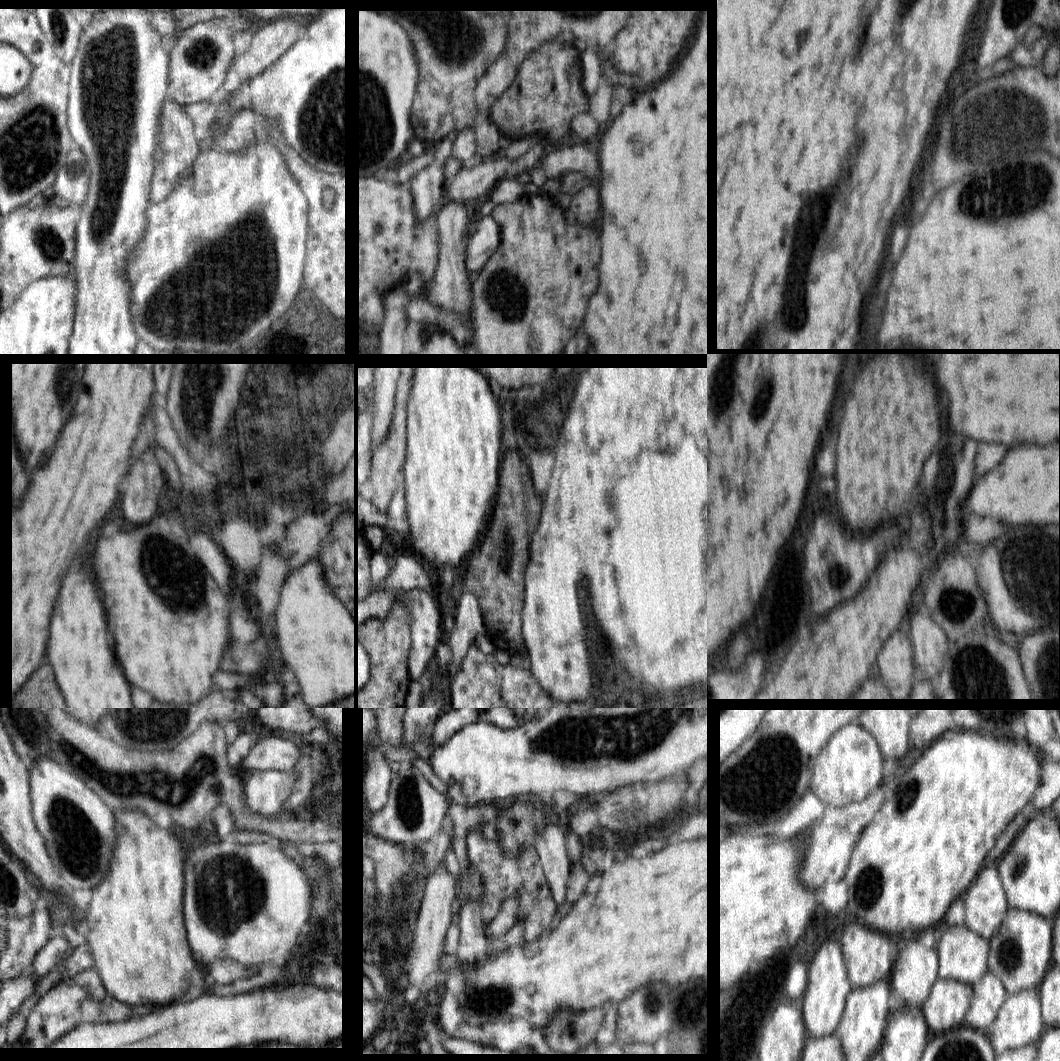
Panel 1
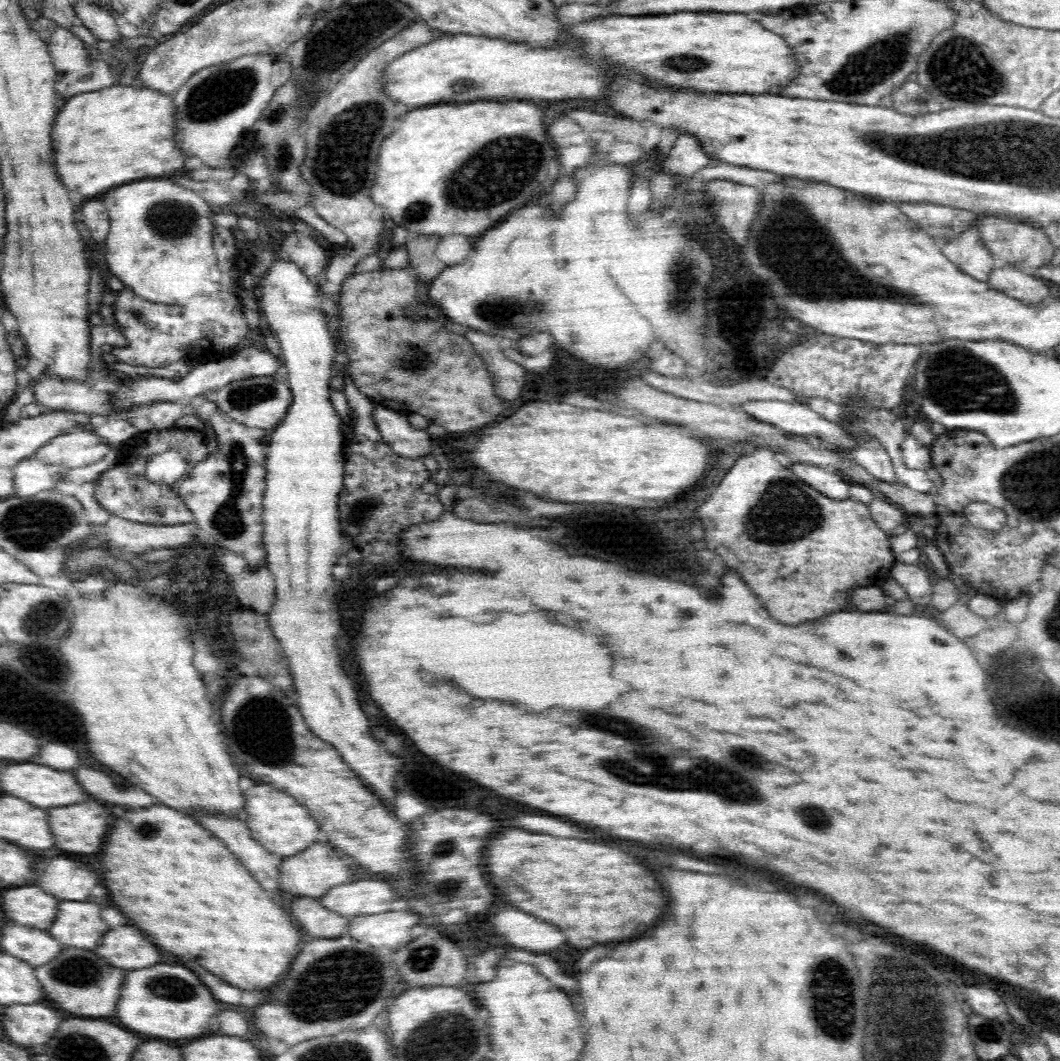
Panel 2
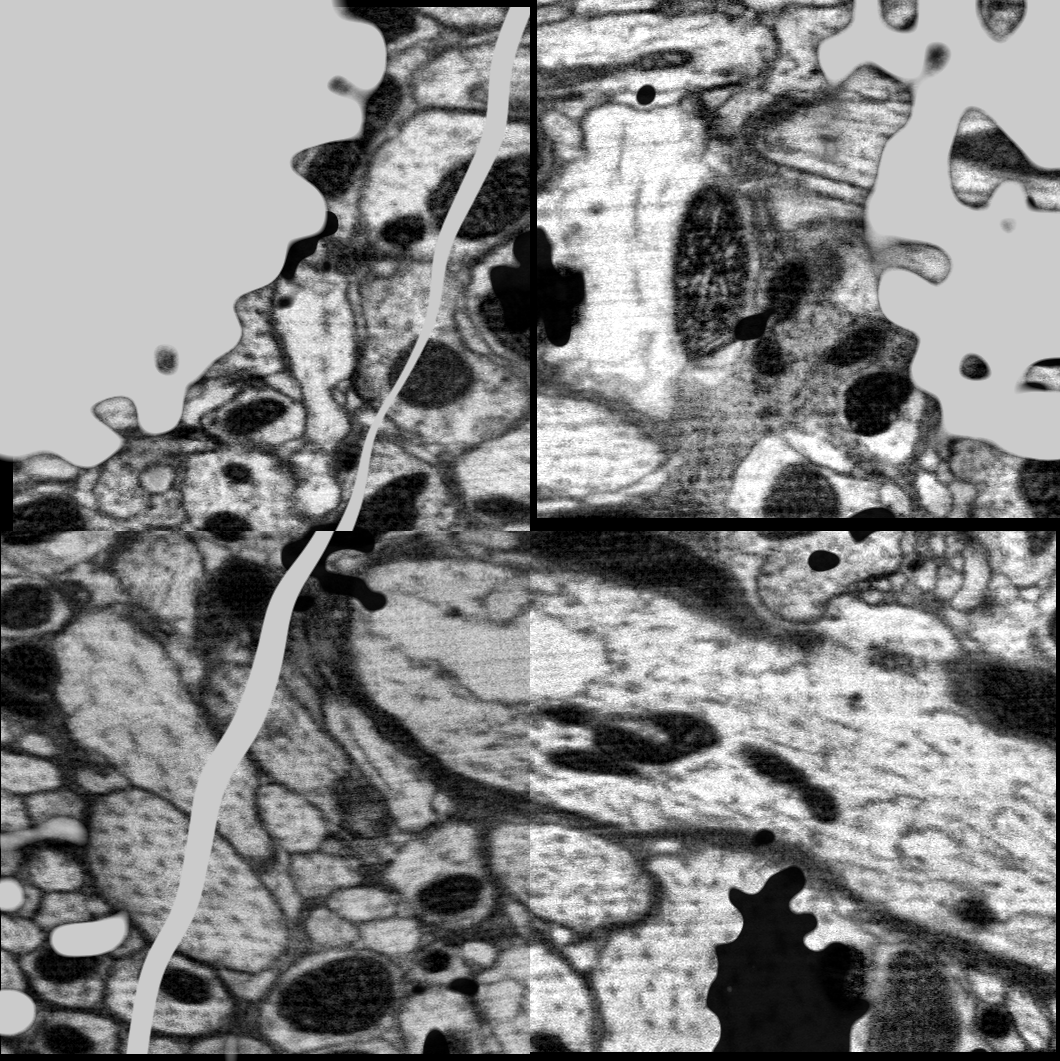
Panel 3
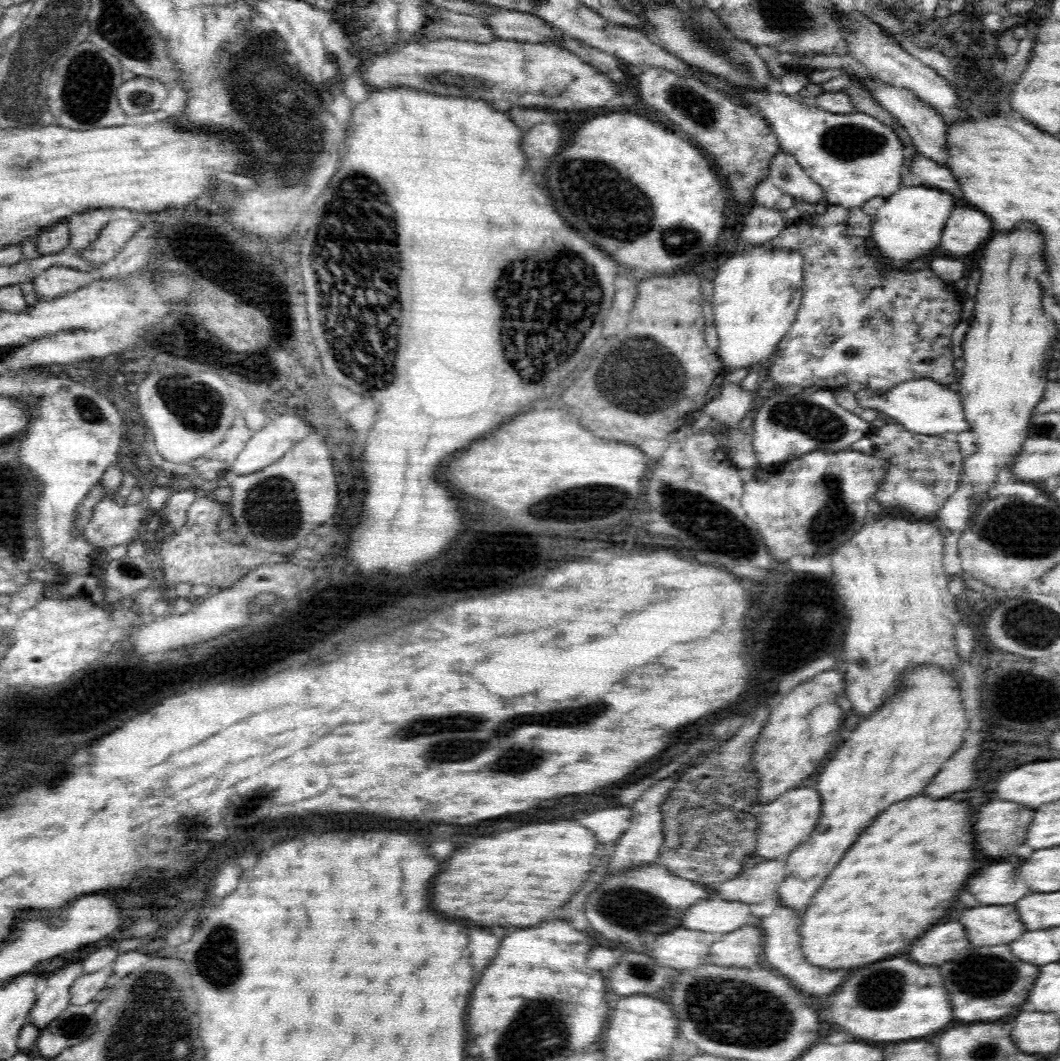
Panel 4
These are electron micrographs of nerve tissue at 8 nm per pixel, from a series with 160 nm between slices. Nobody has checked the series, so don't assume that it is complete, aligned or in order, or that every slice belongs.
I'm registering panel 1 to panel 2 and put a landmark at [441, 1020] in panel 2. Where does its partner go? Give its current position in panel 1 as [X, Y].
[1022, 582]

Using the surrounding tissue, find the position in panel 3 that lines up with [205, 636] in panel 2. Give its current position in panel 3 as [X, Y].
[193, 624]

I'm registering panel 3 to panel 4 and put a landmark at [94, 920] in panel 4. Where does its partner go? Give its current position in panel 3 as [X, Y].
[973, 915]

